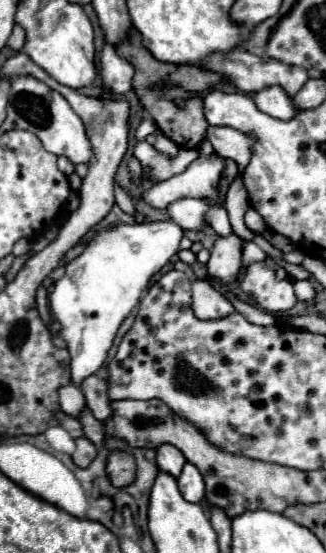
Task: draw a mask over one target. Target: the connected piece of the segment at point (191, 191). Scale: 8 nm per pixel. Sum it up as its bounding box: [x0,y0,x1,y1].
[141,155,223,209]

